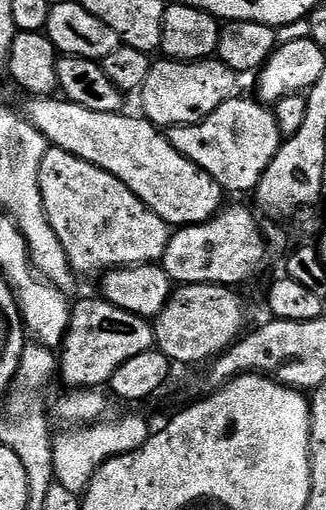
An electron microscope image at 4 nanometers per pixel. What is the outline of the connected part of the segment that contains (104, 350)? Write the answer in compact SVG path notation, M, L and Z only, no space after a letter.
M102 299L79 302L76 300L71 311L71 322L61 346L57 369L61 375L63 372L63 381L72 390L95 389L106 386L117 367L121 367L121 363L129 363L133 355L148 353L153 348L155 330L148 318L121 311L121 307Z

